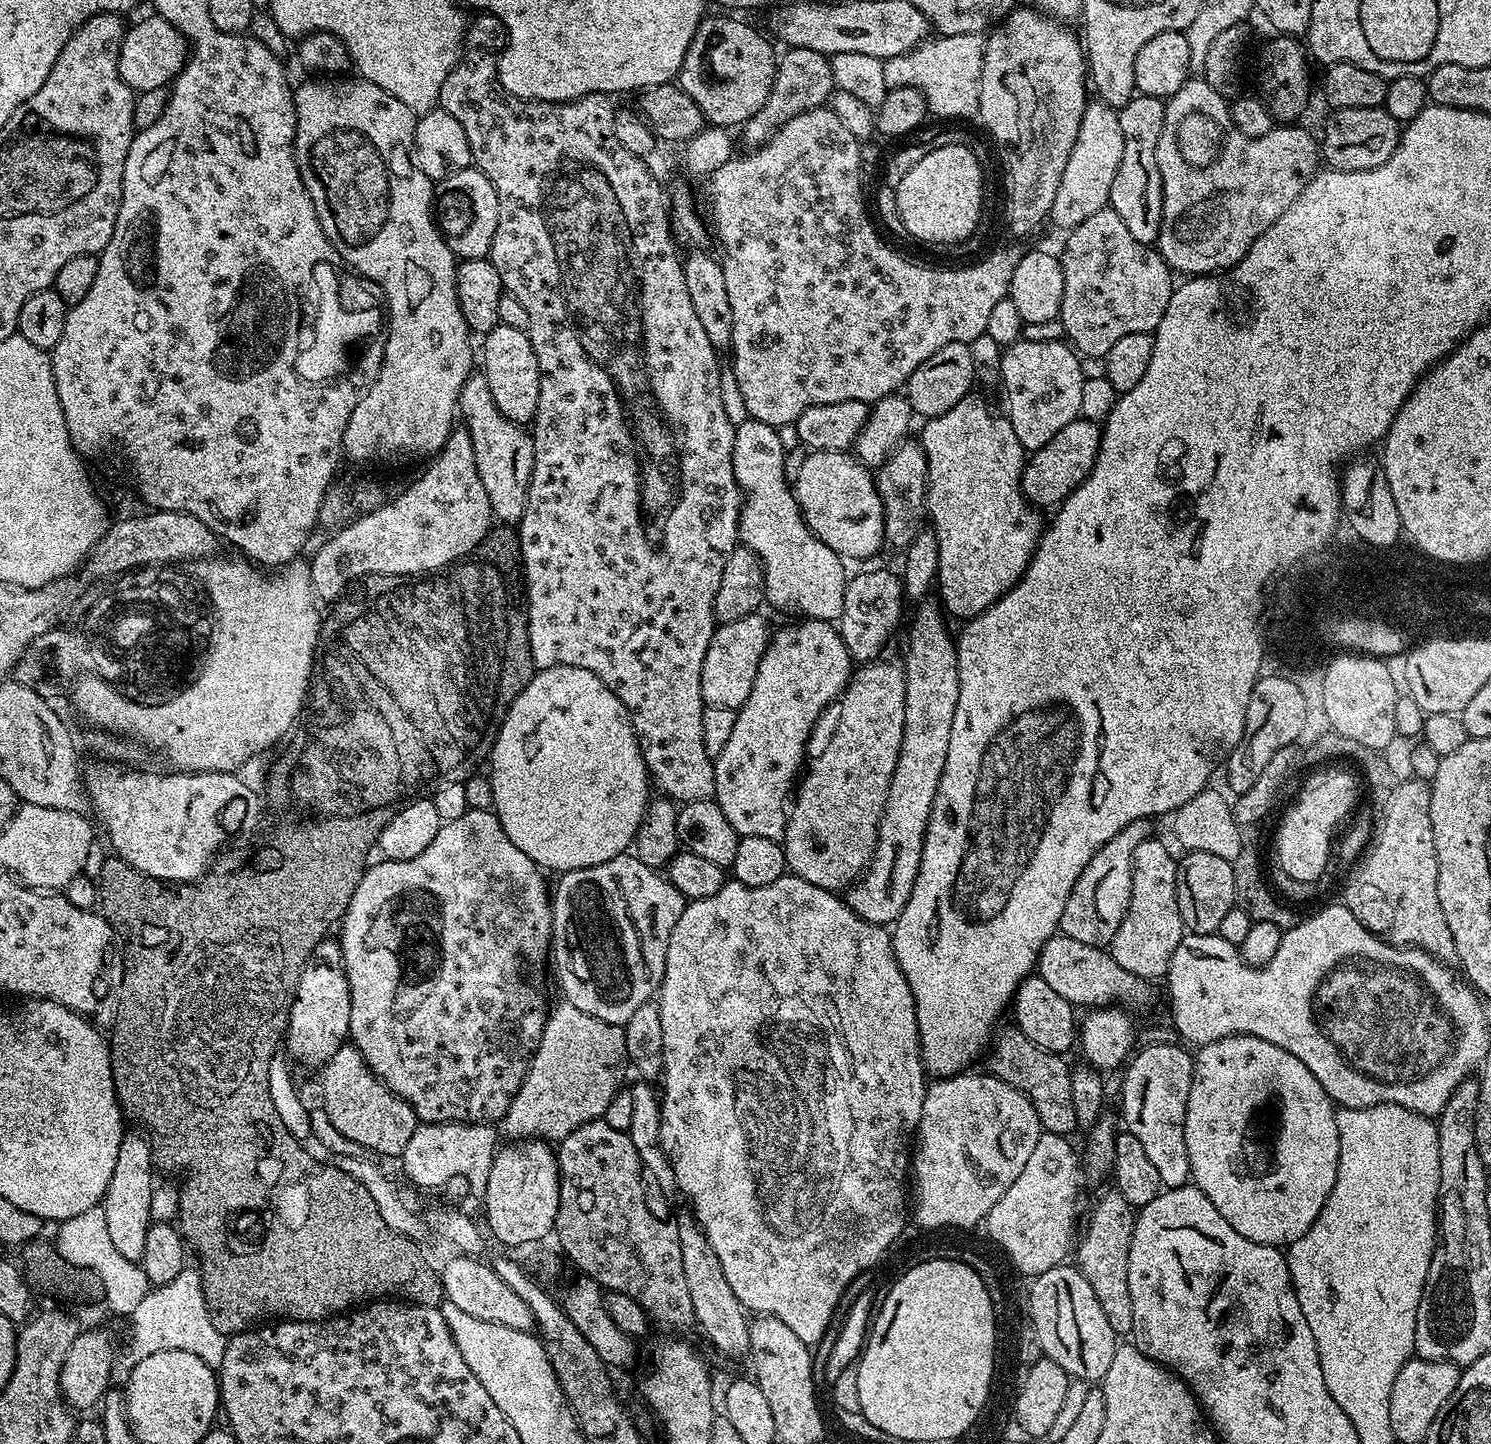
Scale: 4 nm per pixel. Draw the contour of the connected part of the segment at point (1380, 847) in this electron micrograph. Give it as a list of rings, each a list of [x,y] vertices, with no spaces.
[[[1415,778],[1401,779],[1397,783],[1395,791],[1388,797],[1386,807],[1388,809],[1384,812],[1384,821],[1382,819],[1378,824],[1378,831],[1374,836],[1374,843],[1371,845],[1370,851],[1359,861],[1356,873],[1348,880],[1348,885],[1344,888],[1344,897],[1342,903],[1345,908],[1349,908],[1354,914],[1354,918],[1358,918],[1362,922],[1362,926],[1366,926],[1372,933],[1385,940],[1387,944],[1394,944],[1397,946],[1407,946],[1409,948],[1421,948],[1424,952],[1429,952],[1431,956],[1436,957],[1443,964],[1449,966],[1457,963],[1456,947],[1454,946],[1454,934],[1450,934],[1450,926],[1446,926],[1446,914],[1442,914],[1442,902],[1438,902],[1438,854],[1434,850],[1434,826],[1430,826],[1430,794],[1431,787],[1423,780]]]

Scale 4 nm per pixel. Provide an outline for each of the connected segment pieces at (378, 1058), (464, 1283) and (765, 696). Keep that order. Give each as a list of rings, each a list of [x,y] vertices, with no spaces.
[[[473,808],[462,814],[462,818],[443,821],[438,834],[434,834],[434,842],[430,842],[430,846],[426,846],[426,850],[422,850],[418,858],[381,859],[379,863],[373,863],[365,871],[339,925],[340,957],[344,959],[343,969],[350,990],[348,1035],[351,1043],[362,1054],[368,1069],[391,1092],[398,1094],[412,1107],[417,1121],[426,1124],[483,1124],[503,1121],[506,1110],[510,1110],[514,1094],[518,1094],[526,1078],[528,1063],[538,1050],[550,1011],[550,1004],[544,1001],[544,992],[540,989],[540,976],[532,972],[539,966],[540,959],[549,955],[552,942],[550,884],[544,881],[545,873],[540,865],[522,854],[522,850],[518,850],[518,846],[514,846],[510,838],[506,838],[506,830],[502,830],[502,822],[495,811]]]
[[[463,1254],[455,1257],[442,1268],[442,1283],[447,1303],[462,1314],[470,1314],[470,1318],[482,1318],[482,1322],[494,1322],[498,1326],[510,1326],[510,1330],[532,1332],[536,1328],[536,1319],[532,1316],[530,1306],[498,1274],[494,1274],[491,1263],[480,1258]]]
[[[805,619],[788,623],[792,624],[778,629],[777,632],[775,629],[771,633],[768,649],[762,654],[762,662],[758,662],[758,674],[754,678],[750,698],[746,698],[746,702],[737,711],[734,731],[731,732],[722,754],[714,760],[716,766],[714,799],[739,836],[783,841],[784,827],[788,825],[786,805],[797,783],[796,771],[804,760],[804,743],[811,738],[812,727],[819,722],[824,707],[828,703],[829,707],[844,691],[854,671],[852,655],[846,650],[840,629],[835,623]]]

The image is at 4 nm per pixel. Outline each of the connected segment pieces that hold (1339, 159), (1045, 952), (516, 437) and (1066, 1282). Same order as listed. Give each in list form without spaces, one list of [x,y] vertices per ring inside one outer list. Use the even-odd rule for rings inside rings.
[[[1383,106],[1379,108],[1338,108],[1324,124],[1322,160],[1329,169],[1337,172],[1374,170],[1394,154],[1400,141],[1401,125]]]
[[[1063,934],[1050,937],[1046,946],[1042,946],[1038,974],[1057,994],[1062,994],[1066,1002],[1080,1010],[1095,1010],[1109,1006],[1130,1010],[1148,1008],[1152,1004],[1153,985],[1138,974],[1130,974],[1130,970],[1122,970],[1122,966],[1114,962],[1111,951],[1086,946],[1086,942],[1077,942],[1076,939]]]
[[[482,374],[469,376],[464,384],[464,389],[460,392],[458,416],[474,442],[474,462],[478,466],[478,478],[482,478],[482,486],[486,486],[486,498],[490,498],[493,517],[504,526],[519,525],[526,510],[534,466],[531,431],[507,420],[500,413],[500,408],[494,402],[494,394],[490,394],[490,386]]]
[[[1061,1266],[1046,1270],[1031,1284],[1027,1289],[1029,1308],[1041,1353],[1058,1362],[1069,1378],[1103,1381],[1116,1353],[1118,1337],[1110,1330],[1110,1322],[1106,1322],[1106,1314],[1102,1314],[1102,1306],[1098,1306],[1090,1282],[1086,1282],[1079,1268]]]

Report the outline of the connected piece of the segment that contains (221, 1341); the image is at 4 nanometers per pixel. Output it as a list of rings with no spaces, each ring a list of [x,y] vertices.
[[[185,1268],[177,1278],[153,1287],[130,1317],[132,1334],[128,1344],[128,1362],[133,1365],[162,1350],[183,1350],[202,1358],[212,1369],[219,1369],[225,1354],[227,1337],[214,1326],[205,1302],[199,1271]]]

